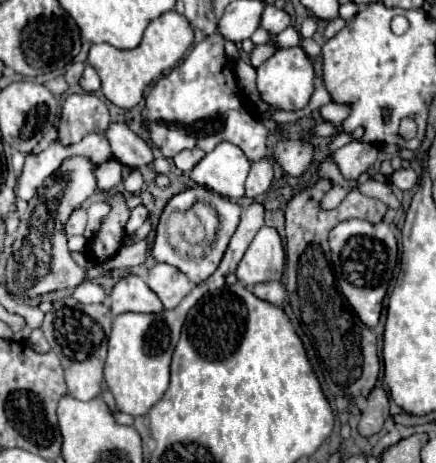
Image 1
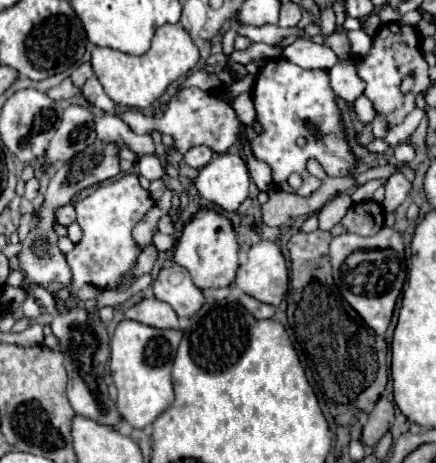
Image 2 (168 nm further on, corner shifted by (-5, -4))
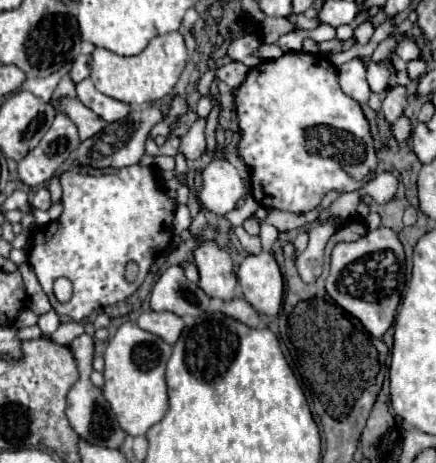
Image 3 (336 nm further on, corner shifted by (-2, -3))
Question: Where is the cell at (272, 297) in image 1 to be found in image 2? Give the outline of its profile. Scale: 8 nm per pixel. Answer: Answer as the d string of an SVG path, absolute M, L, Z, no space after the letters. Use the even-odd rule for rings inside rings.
M242 295L238 299L238 303L244 305L244 309L248 309L256 319L272 319L276 313L276 309L272 305L264 305L264 303L256 301L254 297L248 297L248 295Z

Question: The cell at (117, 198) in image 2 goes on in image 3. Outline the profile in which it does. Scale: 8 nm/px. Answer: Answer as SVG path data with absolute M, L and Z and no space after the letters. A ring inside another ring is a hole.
M129 166L129 168L121 168L115 174L101 174L101 176L65 172L61 174L61 188L63 188L63 212L49 226L45 228L37 226L31 232L29 264L37 274L41 288L49 296L53 310L73 318L75 322L81 322L93 310L103 308L107 304L117 304L127 296L131 296L141 286L155 256L159 256L171 244L175 202L167 196L165 188L157 180L157 172L151 166L147 168ZM127 262L139 264L139 274L135 282L125 280ZM59 276L69 278L73 284L73 296L69 302L59 302L53 294L53 282Z

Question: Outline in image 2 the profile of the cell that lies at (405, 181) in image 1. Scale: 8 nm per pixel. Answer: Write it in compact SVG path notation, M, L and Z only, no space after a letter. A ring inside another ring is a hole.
M400 171L394 173L392 177L388 177L388 181L386 181L386 197L384 197L384 201L382 201L384 213L396 211L396 207L402 205L404 199L408 197L410 187L412 187L412 183L410 183Z

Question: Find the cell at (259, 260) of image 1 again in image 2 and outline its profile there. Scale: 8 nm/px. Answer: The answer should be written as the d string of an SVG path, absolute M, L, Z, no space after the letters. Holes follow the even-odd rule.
M272 241L252 245L246 263L238 267L236 285L250 297L278 307L288 291L286 261Z

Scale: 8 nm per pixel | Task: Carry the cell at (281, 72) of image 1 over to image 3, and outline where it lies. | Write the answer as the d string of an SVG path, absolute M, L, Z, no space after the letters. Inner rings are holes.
M291 52L277 60L263 60L253 66L235 96L241 128L239 156L251 172L251 194L265 208L307 212L315 208L329 190L353 192L373 178L377 156L369 124L359 102L349 98L337 84L337 70L319 54Z

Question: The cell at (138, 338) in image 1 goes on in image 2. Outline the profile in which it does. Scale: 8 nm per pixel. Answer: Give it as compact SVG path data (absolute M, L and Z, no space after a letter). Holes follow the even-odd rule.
M124 319L116 327L110 343L112 351L110 373L118 389L118 399L116 399L118 411L122 419L130 423L134 429L144 429L172 405L174 391L172 391L170 371L180 339L182 339L180 331L154 329L130 319Z

